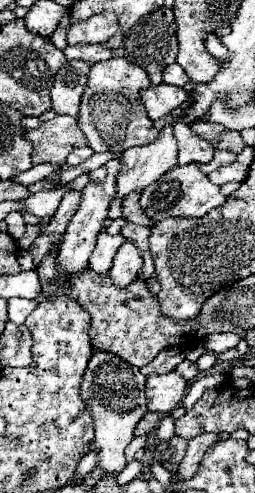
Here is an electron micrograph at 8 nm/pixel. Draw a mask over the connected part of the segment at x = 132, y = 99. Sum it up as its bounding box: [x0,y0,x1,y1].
[78,58,158,152]

